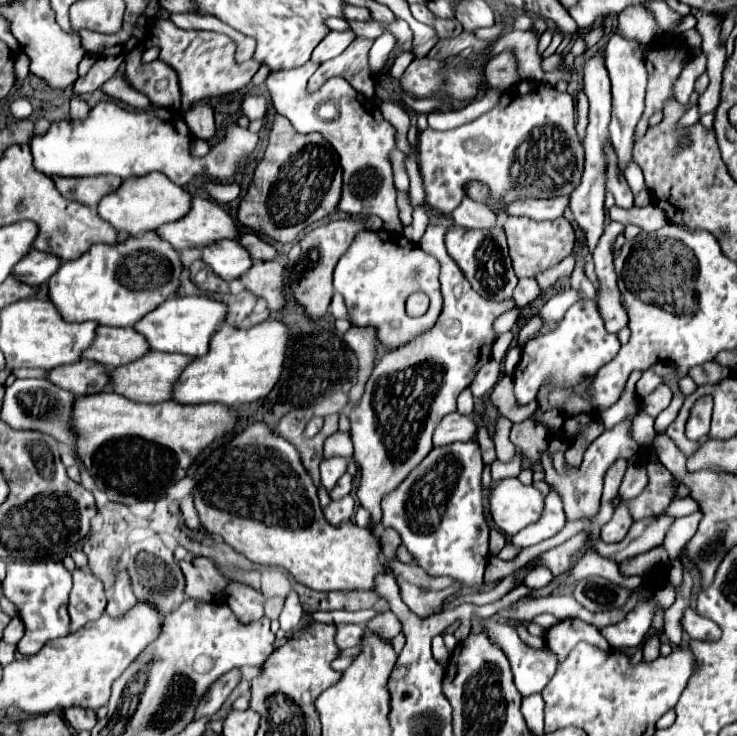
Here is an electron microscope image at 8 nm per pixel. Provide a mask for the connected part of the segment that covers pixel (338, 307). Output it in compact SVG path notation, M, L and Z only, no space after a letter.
M334 294L334 296L332 296L330 312L332 312L332 316L334 316L336 320L350 320L350 316L348 316L348 310L346 310L346 306L344 306L344 300L342 300L342 296L340 296L340 294Z

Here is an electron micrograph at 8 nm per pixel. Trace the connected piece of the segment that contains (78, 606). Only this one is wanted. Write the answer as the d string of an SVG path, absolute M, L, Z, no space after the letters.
M74 570L74 588L70 592L70 630L76 632L90 620L98 620L106 608L106 596L102 580L94 578L90 570Z

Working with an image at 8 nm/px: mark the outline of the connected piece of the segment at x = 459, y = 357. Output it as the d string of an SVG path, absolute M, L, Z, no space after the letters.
M430 224L426 234L420 240L420 248L428 254L432 254L440 262L440 292L442 292L442 312L438 316L438 322L426 330L426 334L420 334L414 338L414 342L400 346L398 350L388 350L382 354L382 358L376 362L372 376L366 382L366 390L360 398L360 402L352 408L350 412L350 432L352 432L352 442L354 442L354 460L360 466L360 488L358 488L358 500L360 504L370 512L370 526L368 530L372 534L378 534L380 518L382 518L382 508L380 502L382 498L400 486L400 482L426 458L426 454L432 450L432 434L436 424L442 420L442 416L450 414L456 410L456 398L458 394L470 386L470 382L476 376L476 370L490 360L490 348L494 344L494 332L492 332L492 322L506 310L512 310L516 304L514 300L488 300L478 296L470 282L466 282L464 274L454 266L454 260L446 254L444 248L444 234L446 226L442 224Z

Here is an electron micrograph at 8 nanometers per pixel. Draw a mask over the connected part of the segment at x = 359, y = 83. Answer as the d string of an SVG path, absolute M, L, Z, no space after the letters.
M366 38L352 40L352 44L340 56L326 60L318 66L318 70L308 80L308 90L318 90L332 76L342 76L354 86L354 90L358 90L366 98L374 98L374 80L366 66L368 50L372 44L374 40Z

